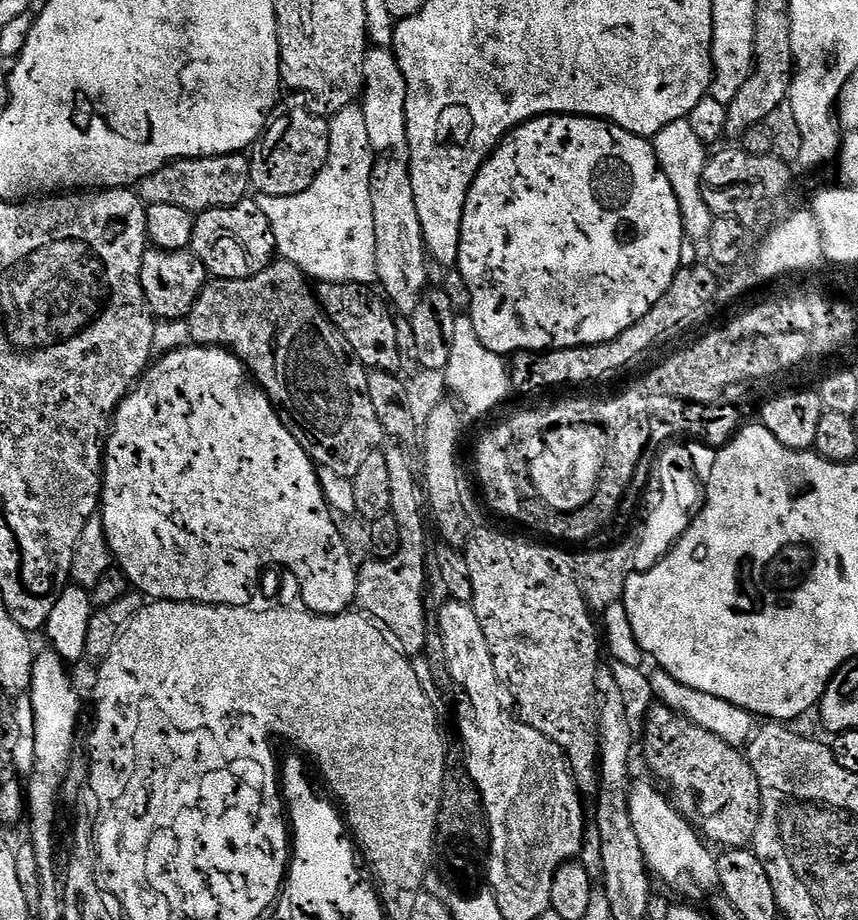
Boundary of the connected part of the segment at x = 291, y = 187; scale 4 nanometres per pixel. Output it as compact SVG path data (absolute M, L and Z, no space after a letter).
M307 107L292 108L277 120L267 121L262 139L250 156L251 187L255 191L257 188L261 197L293 196L310 186L327 158L328 124L321 117L313 116Z

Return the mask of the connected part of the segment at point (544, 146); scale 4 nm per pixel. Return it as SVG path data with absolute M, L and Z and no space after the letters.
M535 116L533 120L512 129L479 165L478 174L472 177L468 186L463 206L464 218L500 216L500 224L524 224L524 268L528 268L528 272L524 272L524 308L528 308L528 312L524 312L524 354L543 354L558 348L582 348L585 344L602 344L618 338L627 328L642 319L666 293L682 268L682 228L677 217L668 213L657 180L657 173L643 172L637 164L626 162L613 129L607 123L593 120L590 116Z

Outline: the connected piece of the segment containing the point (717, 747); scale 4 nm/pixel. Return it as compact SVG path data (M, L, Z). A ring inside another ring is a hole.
M653 706L649 709L644 722L642 735L644 760L648 763L649 770L657 776L655 779L665 789L669 788L667 791L674 797L676 807L683 816L690 817L693 828L709 845L721 844L721 849L724 850L744 850L751 845L758 826L760 787L745 753L739 747L729 743L727 739L719 740L718 737L711 736L707 730L709 730L707 727L697 726L691 719L685 718L671 707Z

